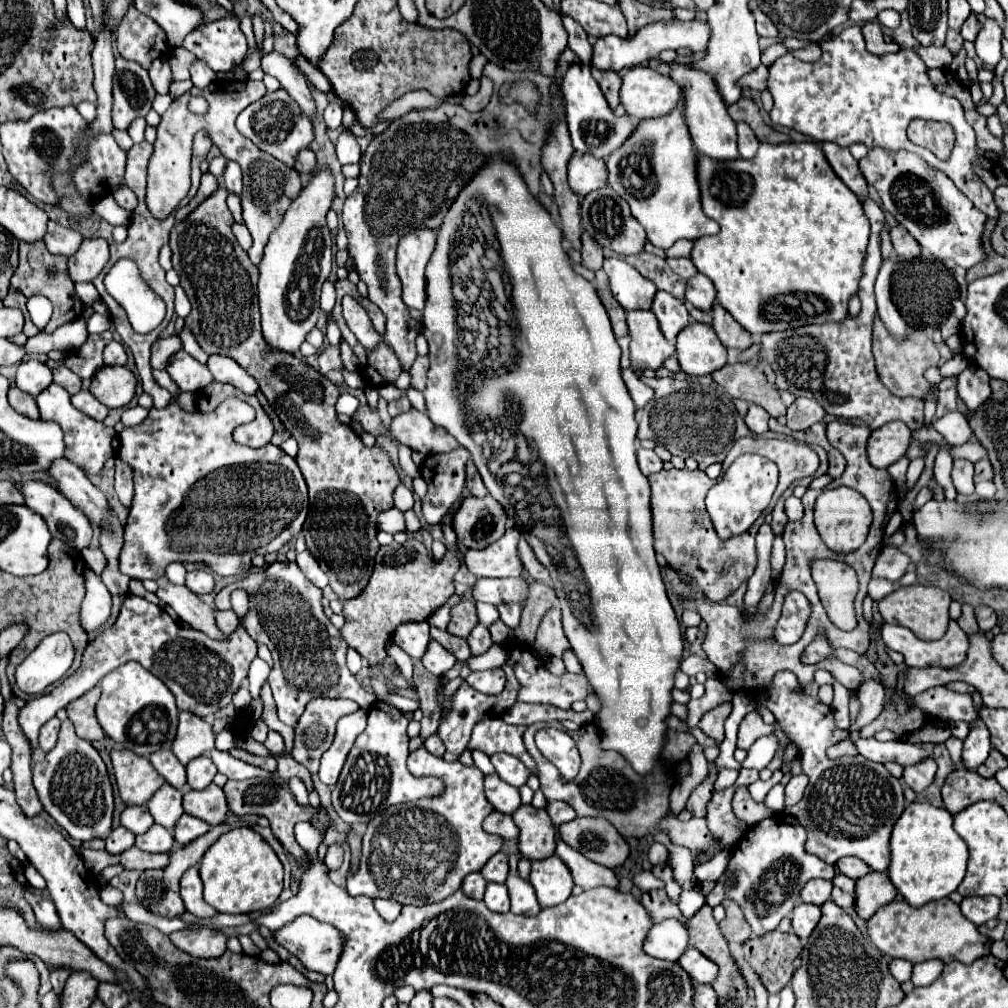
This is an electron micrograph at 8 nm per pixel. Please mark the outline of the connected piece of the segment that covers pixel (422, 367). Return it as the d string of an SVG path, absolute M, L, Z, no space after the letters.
M417 357L415 363L413 363L411 369L409 369L409 373L411 373L411 377L413 377L411 385L413 385L415 389L419 389L419 391L423 391L423 387L425 387L427 367L429 367L429 359L427 359L427 357Z

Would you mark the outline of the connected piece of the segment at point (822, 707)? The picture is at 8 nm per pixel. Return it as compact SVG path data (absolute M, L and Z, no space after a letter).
M781 671L775 675L771 691L765 693L763 703L771 709L781 729L795 743L801 769L809 775L805 797L797 805L787 807L787 813L797 817L807 829L805 851L831 865L835 865L839 857L853 855L865 861L873 871L887 871L891 859L889 835L905 809L901 781L895 779L881 763L869 761L861 755L839 757L835 761L827 759L825 749L849 737L849 733L835 727L831 707L799 691L795 673Z

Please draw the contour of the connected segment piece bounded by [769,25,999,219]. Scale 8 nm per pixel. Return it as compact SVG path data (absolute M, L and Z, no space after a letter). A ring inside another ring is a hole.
M859 25L845 27L839 35L823 41L821 49L823 55L815 63L799 61L787 53L769 67L769 91L775 99L771 123L775 127L795 129L817 143L831 141L843 147L863 143L869 149L879 147L891 153L905 149L915 153L923 157L933 169L943 171L979 211L993 219L999 217L999 209L993 203L993 193L973 171L973 163L979 153L975 131L967 123L961 103L955 97L937 91L927 75L927 65L913 49L901 49L893 55L871 55L865 49ZM915 117L953 125L957 131L957 143L949 161L939 161L935 155L931 155L931 151L915 147L907 139L907 123L911 123Z

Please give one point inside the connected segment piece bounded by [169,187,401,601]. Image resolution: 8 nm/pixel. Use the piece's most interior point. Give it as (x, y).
(349, 484)

